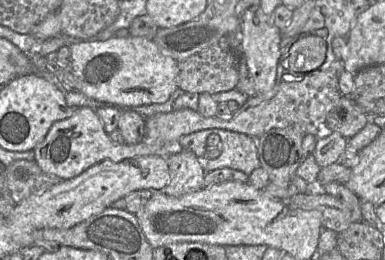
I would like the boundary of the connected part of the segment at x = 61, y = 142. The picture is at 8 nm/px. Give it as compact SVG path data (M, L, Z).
M79 107L71 117L57 121L51 126L45 138L35 147L33 161L43 172L68 180L104 160L120 162L130 158L154 155L168 158L170 154L164 147L151 146L145 142L133 145L114 143L104 130L96 110L91 107Z

